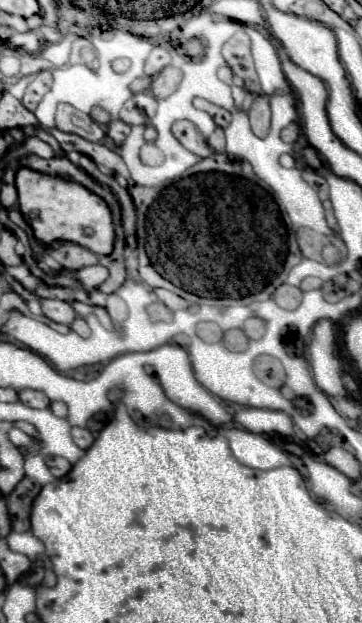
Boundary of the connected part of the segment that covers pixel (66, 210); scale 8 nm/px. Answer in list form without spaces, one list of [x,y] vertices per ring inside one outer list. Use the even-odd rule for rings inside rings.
[[[20,169],[16,175],[18,189],[18,209],[24,215],[26,223],[32,227],[34,237],[44,245],[52,245],[56,241],[70,241],[82,245],[98,255],[108,255],[114,249],[114,227],[108,205],[72,181],[64,181],[60,177],[50,177],[32,169]],[[84,227],[92,227],[94,235],[86,237]]]

